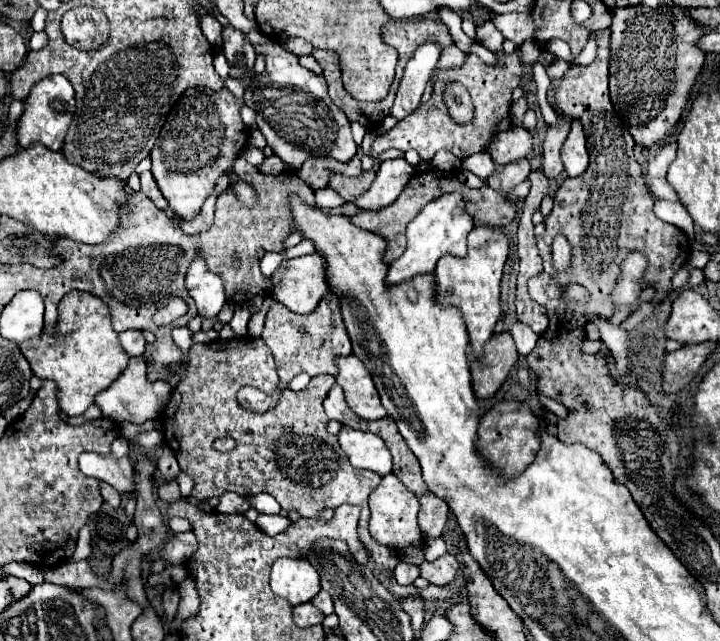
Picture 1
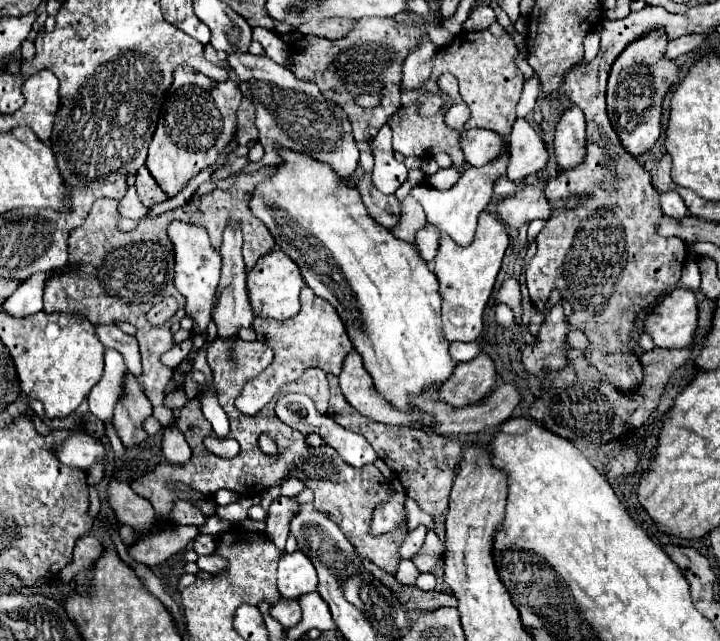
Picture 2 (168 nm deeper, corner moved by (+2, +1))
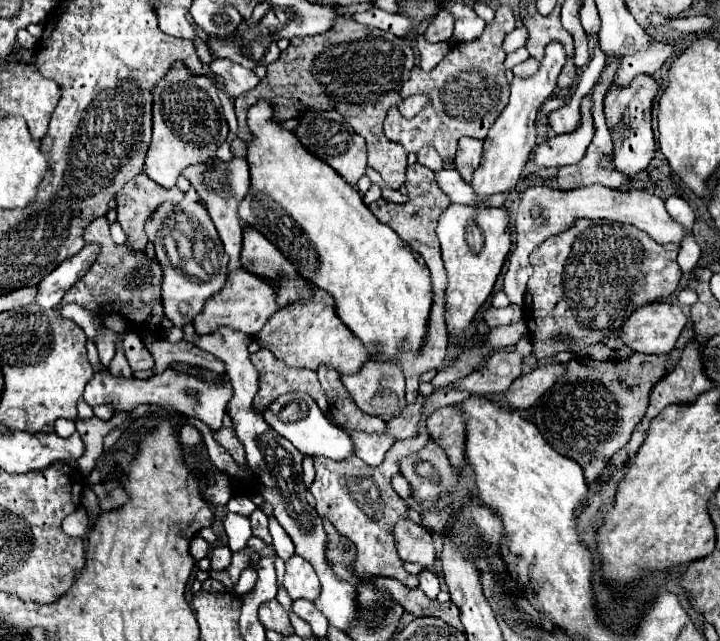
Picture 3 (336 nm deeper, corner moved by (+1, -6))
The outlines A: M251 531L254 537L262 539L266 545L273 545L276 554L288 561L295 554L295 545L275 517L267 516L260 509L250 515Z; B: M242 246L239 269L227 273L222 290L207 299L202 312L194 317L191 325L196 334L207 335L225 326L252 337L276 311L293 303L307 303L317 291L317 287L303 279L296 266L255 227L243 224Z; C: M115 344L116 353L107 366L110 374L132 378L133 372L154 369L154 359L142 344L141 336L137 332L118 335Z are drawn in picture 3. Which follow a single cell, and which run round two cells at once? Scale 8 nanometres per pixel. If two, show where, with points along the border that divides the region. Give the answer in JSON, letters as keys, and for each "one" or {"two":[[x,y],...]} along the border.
{"A":{"two":[[268,516],[267,528],[272,544]]},"B":{"two":[[239,269],[243,268],[265,280],[274,289],[275,302],[279,308]]},"C":{"two":[[117,346],[119,345],[123,350],[127,362],[133,371]]}}

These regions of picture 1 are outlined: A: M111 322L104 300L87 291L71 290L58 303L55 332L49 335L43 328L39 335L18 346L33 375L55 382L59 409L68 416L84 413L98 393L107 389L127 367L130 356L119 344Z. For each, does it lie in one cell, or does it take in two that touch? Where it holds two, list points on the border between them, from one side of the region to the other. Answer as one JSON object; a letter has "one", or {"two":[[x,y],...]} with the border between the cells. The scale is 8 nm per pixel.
{"A":"one"}

